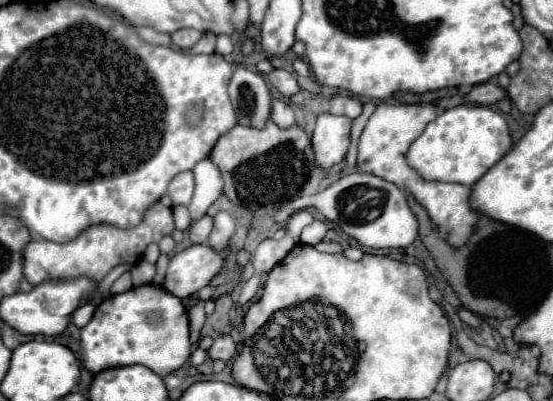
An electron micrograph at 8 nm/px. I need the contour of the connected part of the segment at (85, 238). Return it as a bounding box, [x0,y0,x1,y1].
[23,202,175,286]

